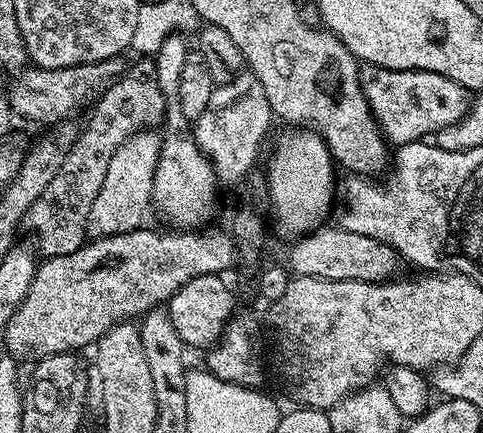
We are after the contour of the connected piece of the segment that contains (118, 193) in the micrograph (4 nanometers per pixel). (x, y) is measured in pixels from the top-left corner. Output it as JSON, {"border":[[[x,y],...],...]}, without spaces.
{"border":[[[141,130],[126,138],[126,142],[118,146],[114,158],[110,158],[110,166],[106,166],[106,178],[102,178],[102,190],[98,190],[98,198],[94,198],[88,219],[93,237],[126,234],[145,223],[144,211],[150,208],[152,178],[162,143],[161,133],[148,131],[152,130]]]}

